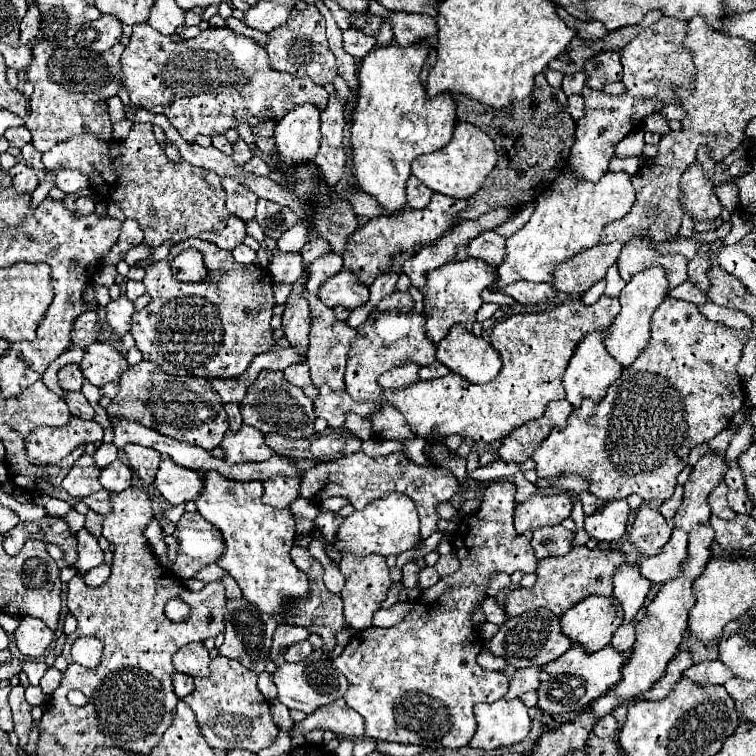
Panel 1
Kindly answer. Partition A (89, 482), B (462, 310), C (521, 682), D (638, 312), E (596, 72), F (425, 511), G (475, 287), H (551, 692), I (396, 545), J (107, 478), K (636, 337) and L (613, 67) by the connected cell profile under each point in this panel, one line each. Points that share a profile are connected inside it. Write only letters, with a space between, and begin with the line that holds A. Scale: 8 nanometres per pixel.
A
B G
C
D K
E L
F
H
I
J

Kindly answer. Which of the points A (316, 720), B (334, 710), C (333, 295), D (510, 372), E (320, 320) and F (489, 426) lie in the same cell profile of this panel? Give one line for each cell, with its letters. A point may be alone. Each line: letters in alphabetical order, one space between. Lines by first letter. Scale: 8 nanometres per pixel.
A B
C
D F
E

